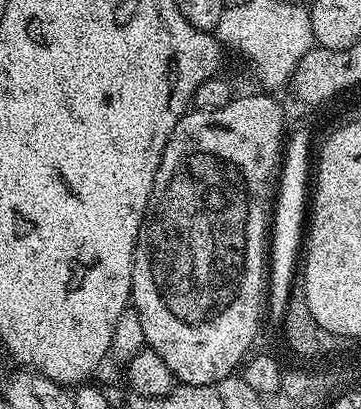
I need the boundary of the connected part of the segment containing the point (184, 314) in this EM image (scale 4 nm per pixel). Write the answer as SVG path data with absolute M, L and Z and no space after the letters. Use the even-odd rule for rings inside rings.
M238 95L219 109L194 107L183 115L180 123L176 123L162 152L152 195L148 199L146 216L143 217L142 226L138 232L138 242L134 248L132 287L130 288L132 307L140 315L147 346L154 349L156 355L164 359L164 363L168 363L168 367L179 382L188 385L219 381L231 376L247 360L251 352L250 344L253 343L254 336L258 333L258 324L263 324L264 321L264 294L268 289L268 214L272 209L272 186L275 184L276 174L280 168L280 158L283 155L284 132L282 133L281 107L270 98L273 96L262 96L266 97Z

